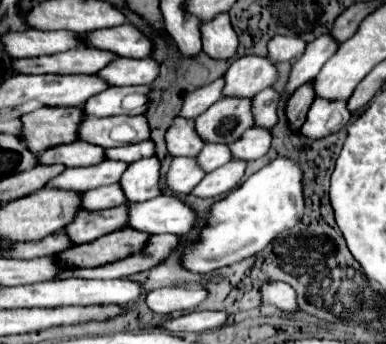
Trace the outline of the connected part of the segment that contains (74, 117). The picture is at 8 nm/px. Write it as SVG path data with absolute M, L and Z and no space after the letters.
M45 106L25 114L21 136L27 138L29 148L41 154L57 144L69 144L79 138L79 126L85 118L83 108L55 108Z

